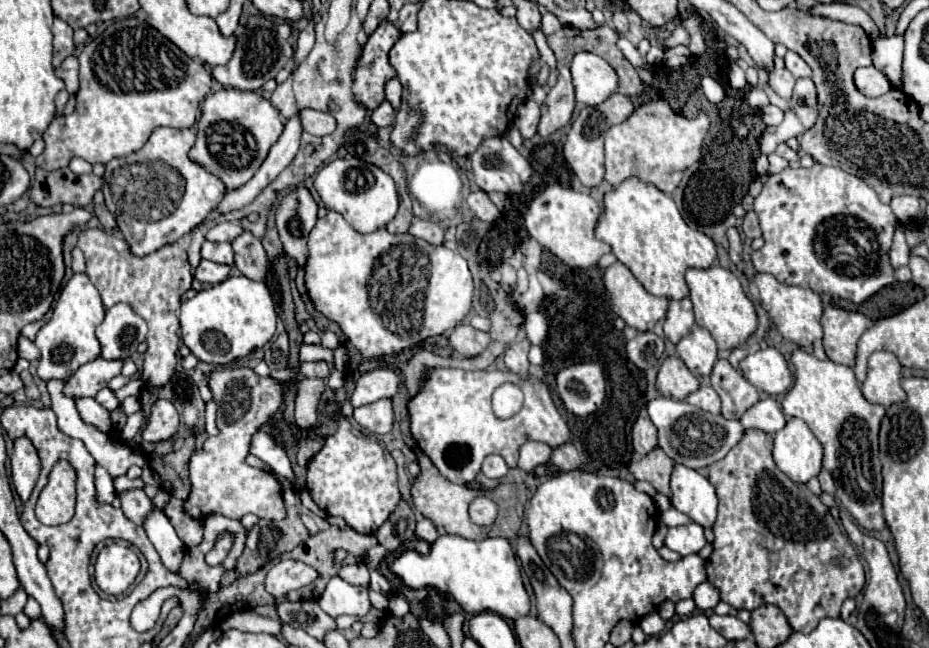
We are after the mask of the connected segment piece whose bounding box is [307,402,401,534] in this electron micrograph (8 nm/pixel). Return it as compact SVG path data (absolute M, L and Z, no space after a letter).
M327 402L323 414L335 420L339 428L335 434L325 438L323 448L309 460L307 490L315 504L329 516L341 516L361 534L375 534L401 500L395 460L375 438L349 430L349 422L343 418L339 402Z

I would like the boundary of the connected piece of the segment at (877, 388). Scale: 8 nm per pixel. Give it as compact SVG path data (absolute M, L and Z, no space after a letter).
M873 352L869 358L867 378L861 384L861 390L869 402L887 408L905 400L901 378L901 364L897 362L895 354Z

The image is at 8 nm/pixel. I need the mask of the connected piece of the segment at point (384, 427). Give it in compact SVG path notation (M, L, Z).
M389 398L355 408L353 418L373 434L389 434L393 428L393 404Z

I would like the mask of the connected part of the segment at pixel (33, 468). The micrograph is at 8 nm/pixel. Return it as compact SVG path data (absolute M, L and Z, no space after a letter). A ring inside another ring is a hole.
M27 438L15 440L11 454L11 478L21 502L25 504L39 478L39 456Z

